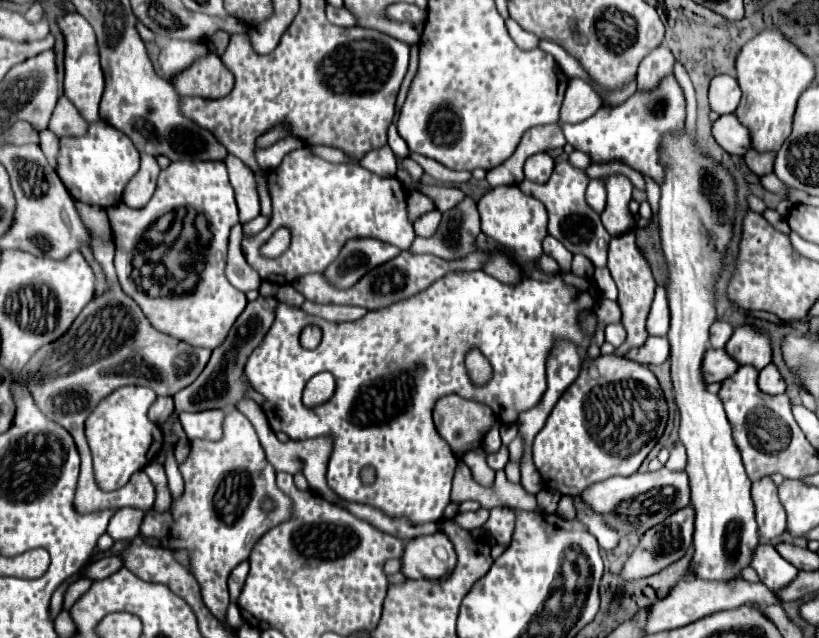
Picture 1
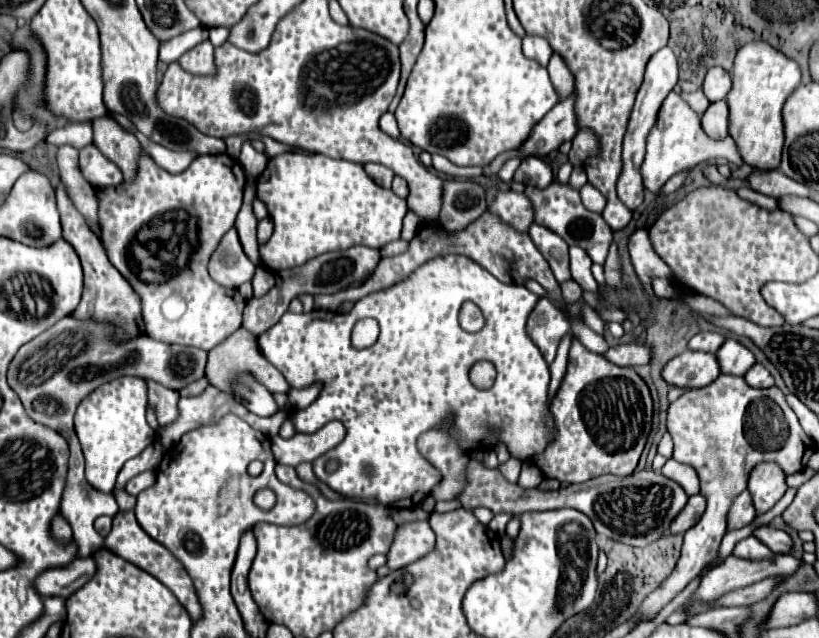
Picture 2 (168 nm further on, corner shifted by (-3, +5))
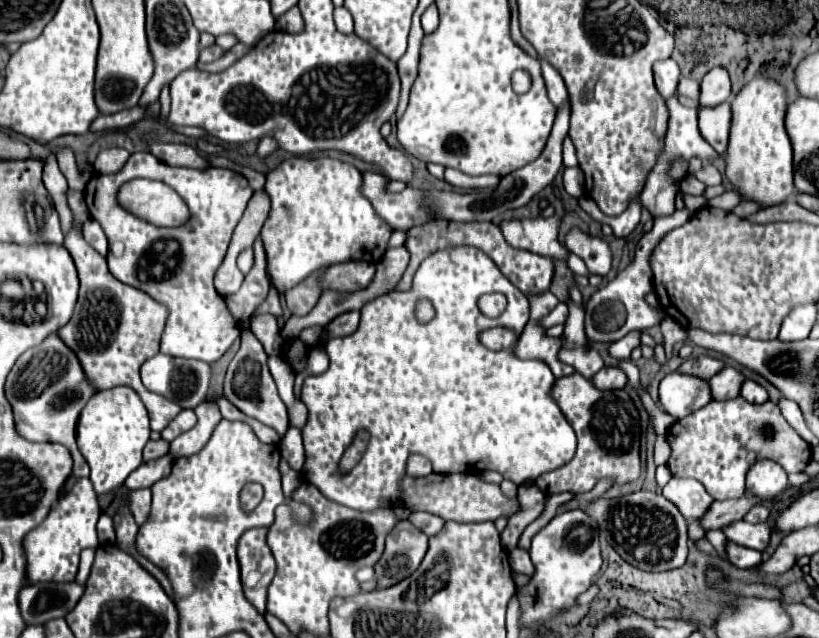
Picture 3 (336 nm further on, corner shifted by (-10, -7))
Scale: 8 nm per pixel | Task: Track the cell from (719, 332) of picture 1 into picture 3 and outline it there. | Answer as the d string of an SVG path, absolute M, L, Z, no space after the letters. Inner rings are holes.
M698 357L698 359L686 359L678 371L684 373L684 375L694 375L694 377L700 377L704 381L712 379L716 373L720 373L724 369L724 363L718 361L718 359L712 359L712 357Z

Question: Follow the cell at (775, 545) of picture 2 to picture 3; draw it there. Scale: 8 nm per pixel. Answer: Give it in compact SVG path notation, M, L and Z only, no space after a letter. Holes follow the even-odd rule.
M772 509L772 517L766 521L766 523L758 523L758 525L752 525L752 523L746 523L744 519L740 521L734 521L730 525L726 525L722 529L722 533L726 535L726 539L742 545L742 547L750 547L750 549L756 549L756 551L762 551L766 545L768 545L768 539L770 539L770 529L772 529L772 519L776 515L776 509Z

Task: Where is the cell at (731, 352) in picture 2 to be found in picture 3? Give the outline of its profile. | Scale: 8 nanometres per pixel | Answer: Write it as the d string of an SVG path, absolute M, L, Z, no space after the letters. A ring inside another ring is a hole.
M724 367L718 375L714 375L708 385L714 401L724 401L724 399L734 399L740 395L740 387L744 383L744 375L736 371L734 367Z

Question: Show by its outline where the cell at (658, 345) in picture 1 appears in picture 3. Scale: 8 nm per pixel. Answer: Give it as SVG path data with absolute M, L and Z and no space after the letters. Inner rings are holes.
M602 367L592 377L592 383L602 391L612 391L612 389L622 389L628 383L628 379L626 379L626 373L618 367Z

